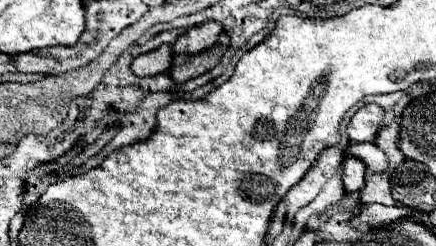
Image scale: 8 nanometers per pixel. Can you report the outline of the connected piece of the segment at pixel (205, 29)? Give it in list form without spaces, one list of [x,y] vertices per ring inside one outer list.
[[[205,21],[201,25],[195,25],[187,29],[175,43],[173,51],[175,53],[199,53],[215,45],[219,33],[223,31],[223,25],[217,21]]]

